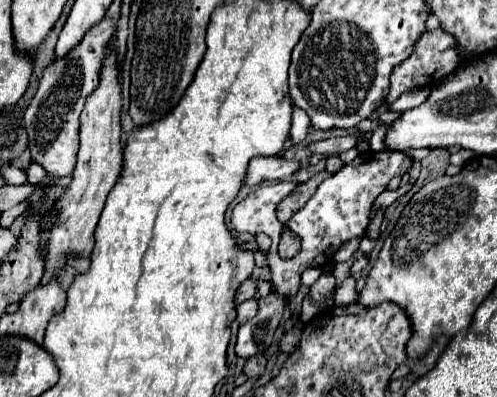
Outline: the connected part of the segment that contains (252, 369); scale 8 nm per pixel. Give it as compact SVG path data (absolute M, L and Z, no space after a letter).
M258 353L257 355L247 359L247 363L245 363L245 367L243 367L243 373L245 373L247 377L257 379L257 377L261 377L261 375L265 372L266 365L267 357L265 353Z

